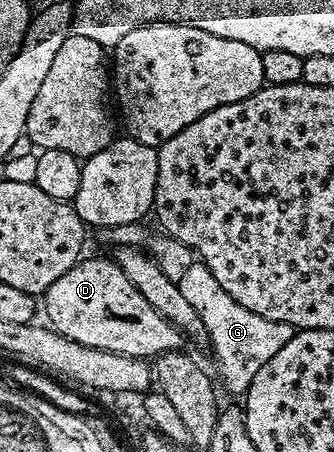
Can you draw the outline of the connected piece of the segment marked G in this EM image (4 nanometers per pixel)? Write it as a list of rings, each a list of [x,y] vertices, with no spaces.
[[[201,261],[190,265],[177,285],[182,296],[193,305],[194,311],[202,319],[205,336],[212,345],[217,361],[216,369],[221,378],[217,375],[219,386],[237,397],[243,396],[262,365],[268,363],[293,338],[296,330],[288,323],[266,319],[235,302]]]

